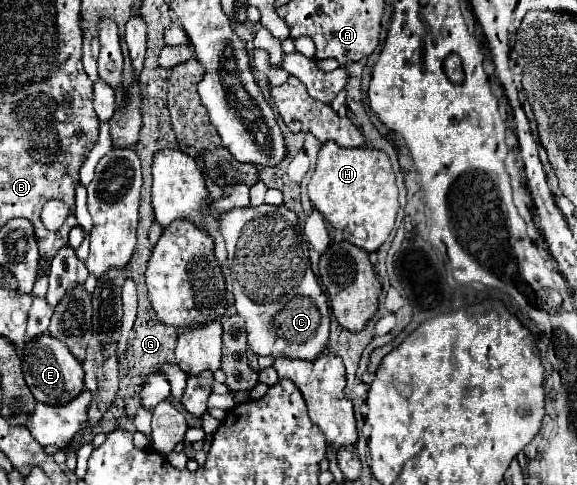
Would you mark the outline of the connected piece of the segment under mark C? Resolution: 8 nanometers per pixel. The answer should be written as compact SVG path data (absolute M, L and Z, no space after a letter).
M284 205L232 209L218 221L234 275L236 313L246 321L248 347L256 355L312 361L328 347L328 299L316 281L298 215Z

